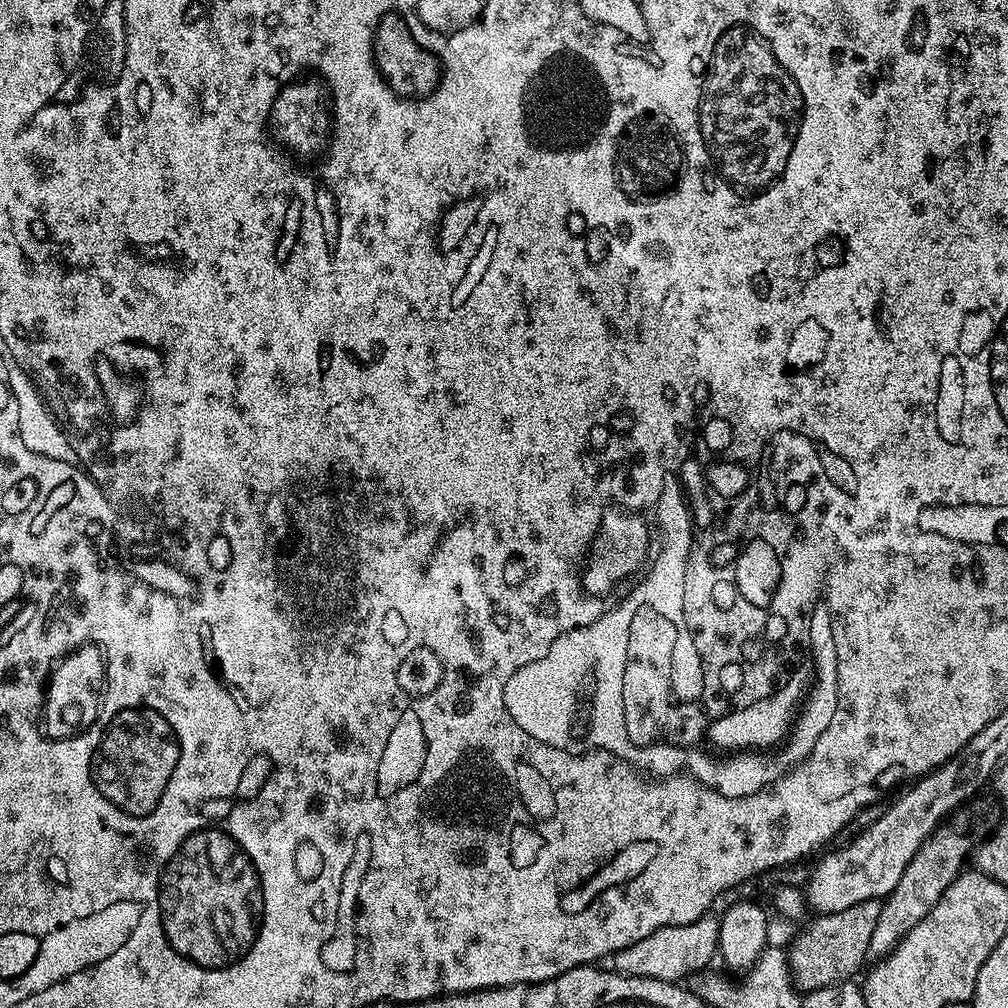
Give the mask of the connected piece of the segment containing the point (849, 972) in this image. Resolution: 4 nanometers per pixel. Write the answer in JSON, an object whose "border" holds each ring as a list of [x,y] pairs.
{"border":[[[880,900],[858,902],[850,910],[825,912],[817,915],[796,937],[792,945],[787,945],[788,970],[792,973],[792,983],[801,993],[807,994],[831,984],[842,984],[853,979],[860,967],[868,960],[870,934],[878,924]]]}

